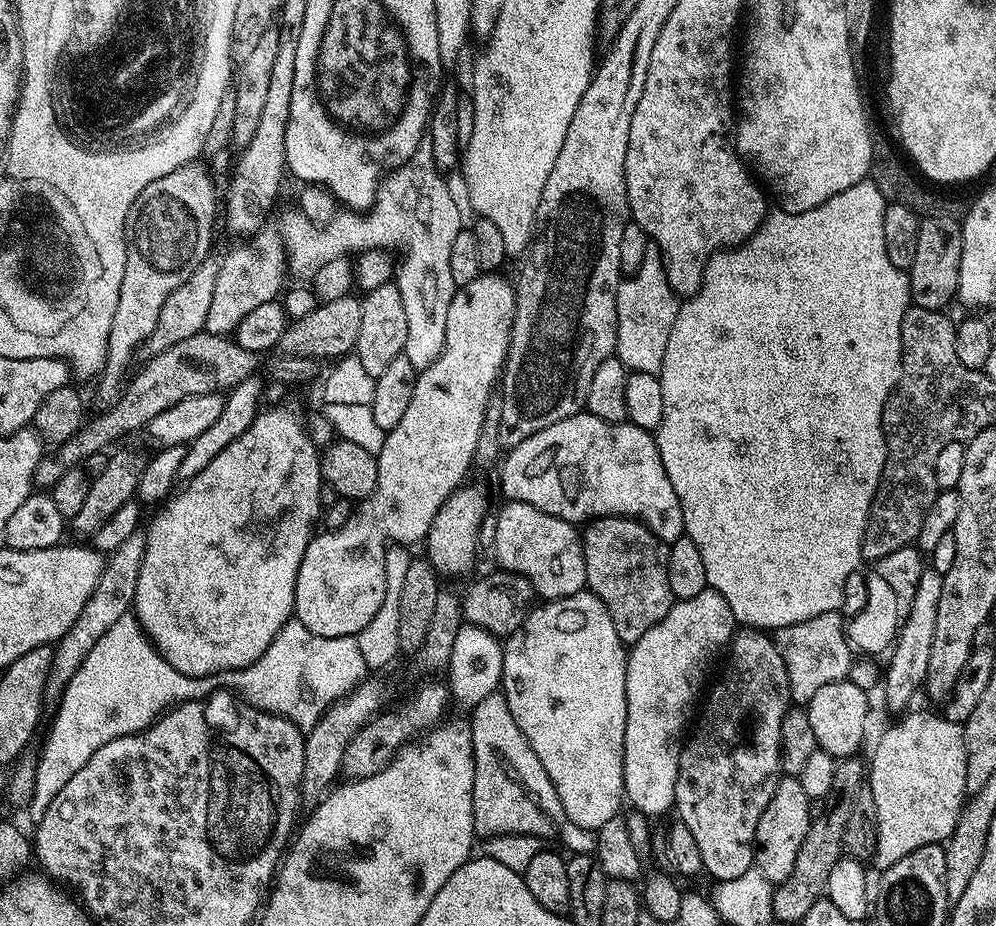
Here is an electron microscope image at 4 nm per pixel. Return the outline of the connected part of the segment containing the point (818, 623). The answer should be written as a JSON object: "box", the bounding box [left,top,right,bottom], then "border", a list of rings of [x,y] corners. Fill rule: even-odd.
{"box":[774,611,854,705],"border":[[[839,611],[818,614],[818,618],[810,618],[806,622],[798,622],[790,626],[782,626],[775,629],[774,643],[782,654],[782,662],[786,664],[788,675],[788,695],[797,705],[807,705],[822,686],[827,683],[834,683],[847,677],[849,668],[854,663],[854,649],[848,642],[845,617],[840,617]]]}

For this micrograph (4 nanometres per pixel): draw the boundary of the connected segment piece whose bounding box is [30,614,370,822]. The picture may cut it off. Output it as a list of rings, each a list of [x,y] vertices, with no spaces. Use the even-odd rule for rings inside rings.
[[[135,615],[118,618],[118,622],[114,622],[114,626],[110,626],[110,630],[106,630],[106,634],[94,642],[94,650],[90,650],[86,662],[61,697],[62,710],[50,738],[50,746],[42,762],[36,764],[36,793],[32,796],[30,815],[33,821],[39,822],[50,802],[54,802],[58,790],[62,790],[62,786],[66,786],[66,782],[70,782],[70,778],[74,778],[74,774],[78,774],[78,770],[82,770],[82,766],[86,766],[89,758],[102,746],[106,746],[106,742],[146,731],[166,712],[188,700],[207,700],[213,693],[223,690],[239,696],[258,710],[286,718],[302,730],[311,730],[333,705],[355,693],[363,685],[360,683],[364,675],[369,675],[369,672],[366,658],[362,658],[362,650],[358,650],[356,637],[322,638],[306,630],[300,620],[292,618],[275,637],[266,654],[250,666],[238,668],[234,672],[217,672],[214,676],[187,676],[174,670],[170,662],[160,657]]]

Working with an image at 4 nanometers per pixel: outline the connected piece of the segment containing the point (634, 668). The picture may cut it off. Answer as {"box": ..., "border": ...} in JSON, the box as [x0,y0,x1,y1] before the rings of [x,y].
{"box":[624,587,738,818],"border":[[[706,587],[702,594],[694,598],[676,600],[672,609],[636,644],[631,645],[626,666],[626,734],[624,735],[624,794],[627,803],[637,812],[643,812],[649,818],[660,816],[663,812],[671,813],[676,803],[676,783],[680,755],[686,743],[684,731],[692,720],[692,711],[696,708],[696,699],[705,691],[704,683],[708,680],[708,671],[716,660],[716,655],[727,644],[733,643],[738,625],[730,610],[726,598]]]}

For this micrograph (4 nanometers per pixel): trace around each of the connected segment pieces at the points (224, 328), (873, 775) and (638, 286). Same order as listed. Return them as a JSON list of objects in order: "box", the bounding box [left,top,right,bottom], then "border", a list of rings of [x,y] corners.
[{"box":[205,238,286,334],"border":[[[275,238],[252,245],[244,252],[223,257],[214,286],[213,301],[207,315],[205,331],[209,334],[228,334],[240,325],[240,322],[252,310],[277,299],[282,276],[286,274],[284,247]]]},{"box":[866,712,966,870],"border":[[[932,712],[910,713],[909,716],[905,718],[905,720],[902,720],[898,724],[894,725],[893,728],[890,729],[889,732],[886,733],[885,736],[877,742],[876,749],[874,749],[872,752],[872,764],[870,760],[870,767],[867,769],[866,772],[866,786],[871,789],[872,793],[874,794],[874,806],[878,810],[878,838],[876,839],[876,854],[874,857],[874,864],[877,864],[877,869],[883,870],[889,868],[890,866],[894,866],[894,862],[898,862],[898,858],[906,858],[906,854],[914,854],[914,850],[918,850],[922,846],[930,846],[931,844],[943,845],[952,836],[952,831],[954,830],[954,826],[958,822],[961,810],[964,809],[964,801],[966,799],[966,742],[964,741],[963,724],[954,724],[949,720],[945,719],[942,714],[936,713],[935,716],[935,714]]]},{"box":[616,259,681,376],"border":[[[663,259],[644,261],[638,275],[621,282],[616,291],[616,350],[624,367],[635,372],[659,376],[666,358],[666,342],[680,313],[681,297],[670,283]]]}]

